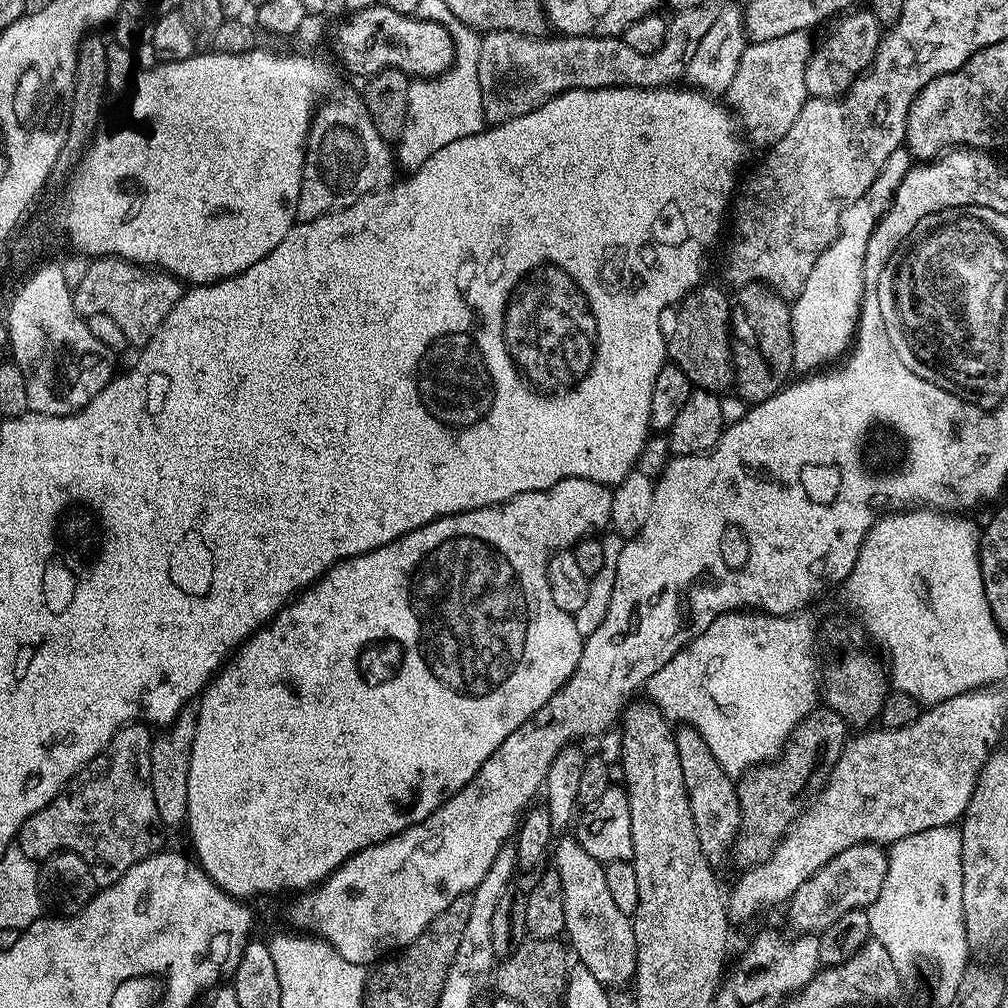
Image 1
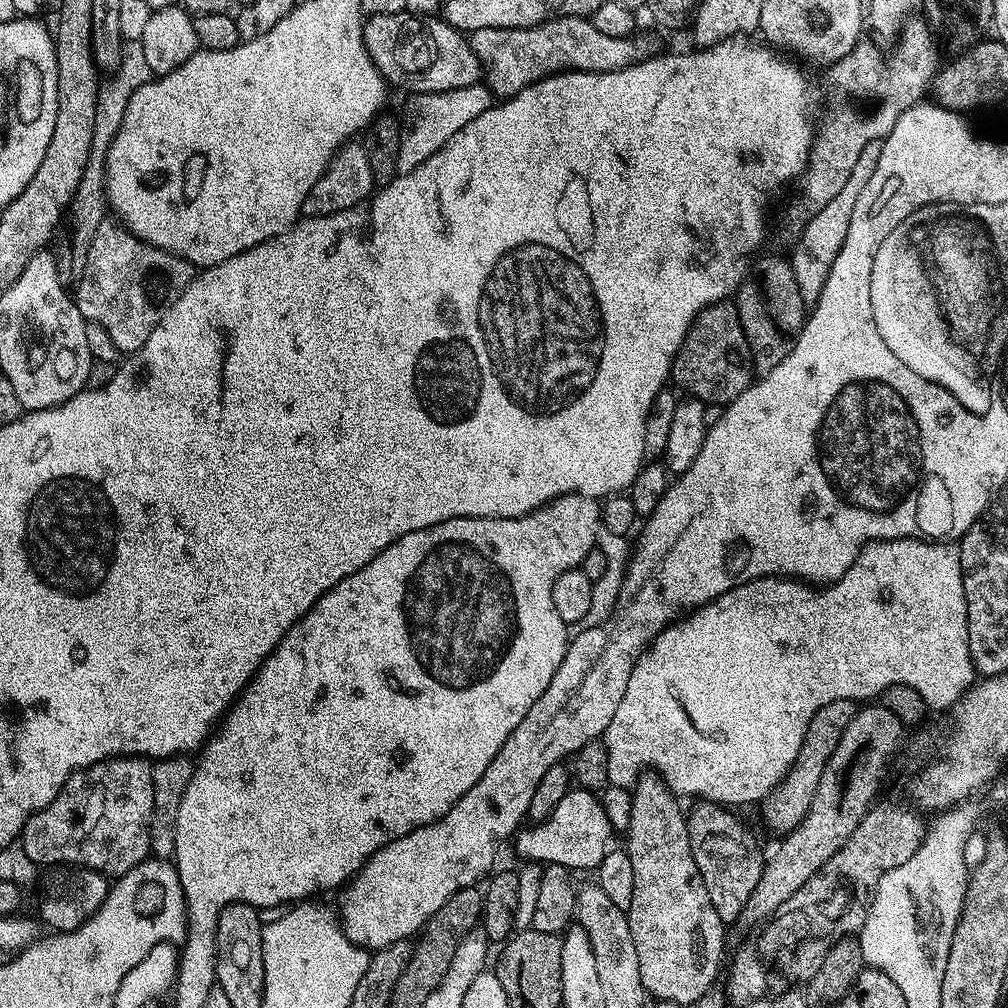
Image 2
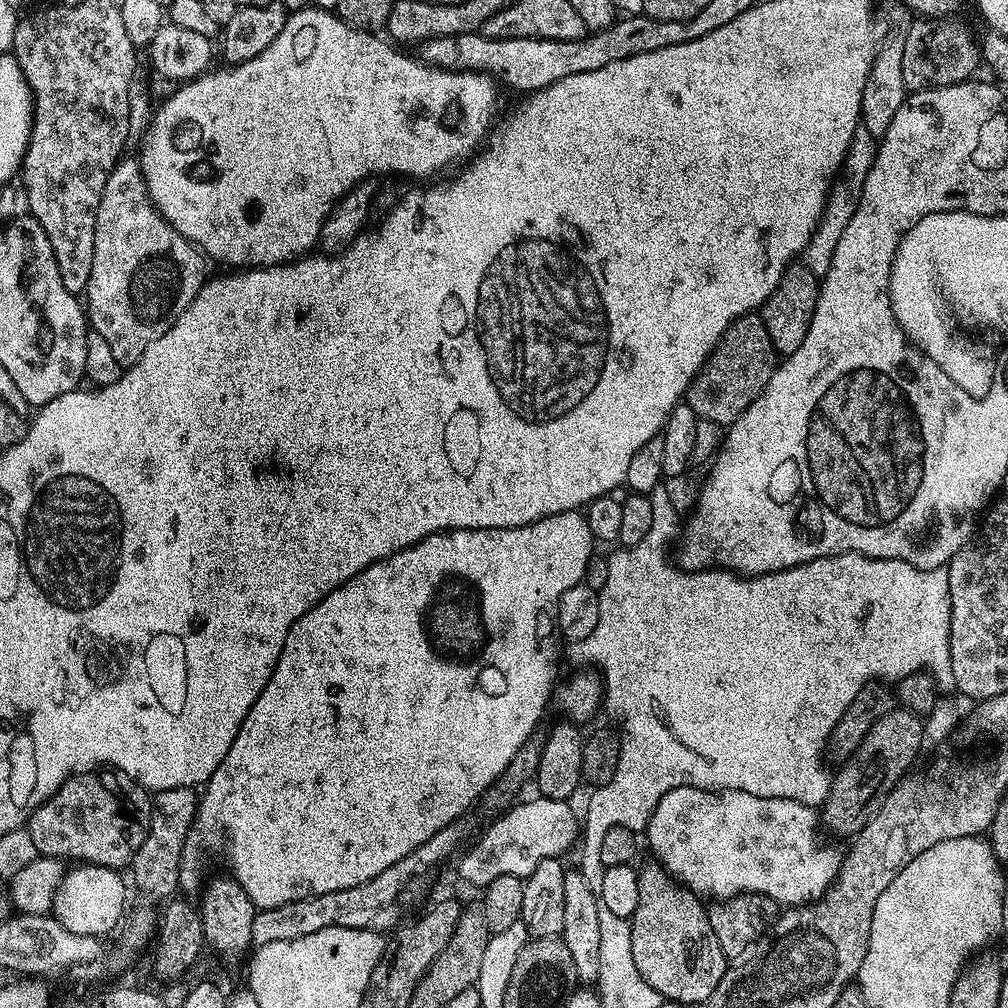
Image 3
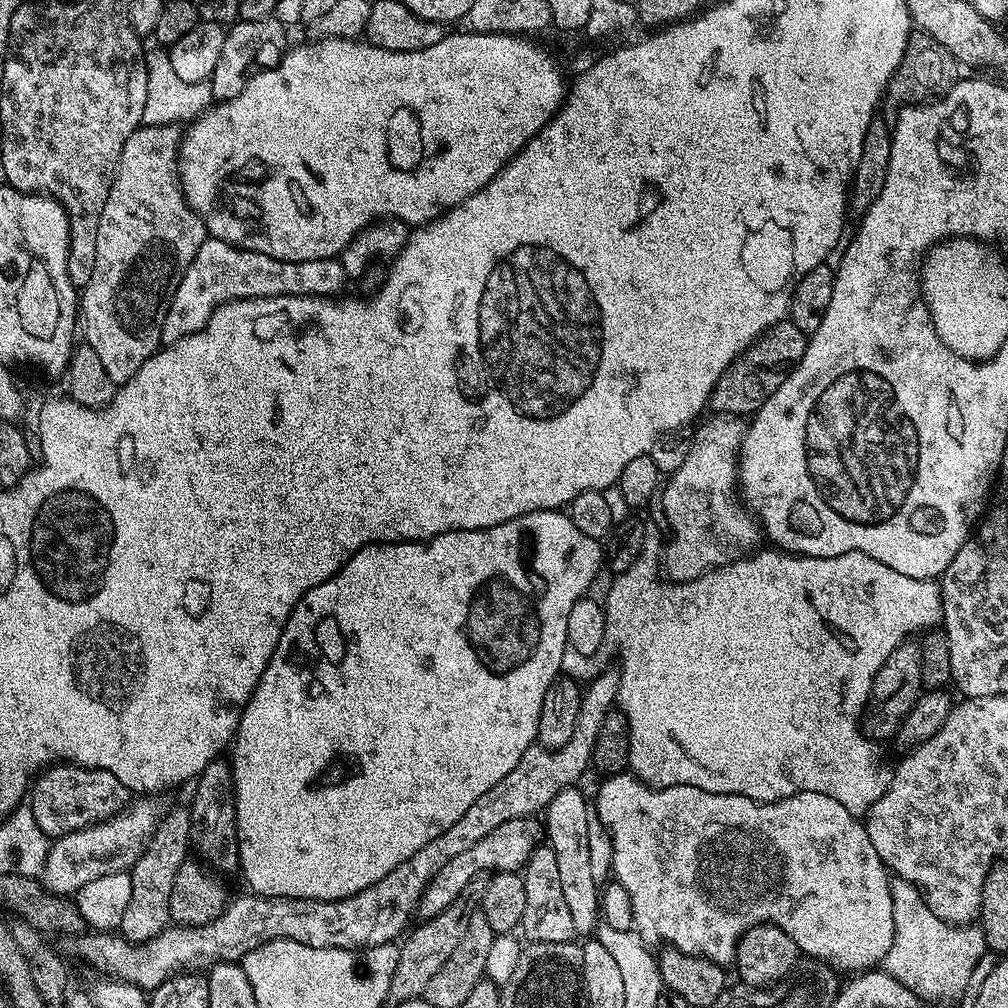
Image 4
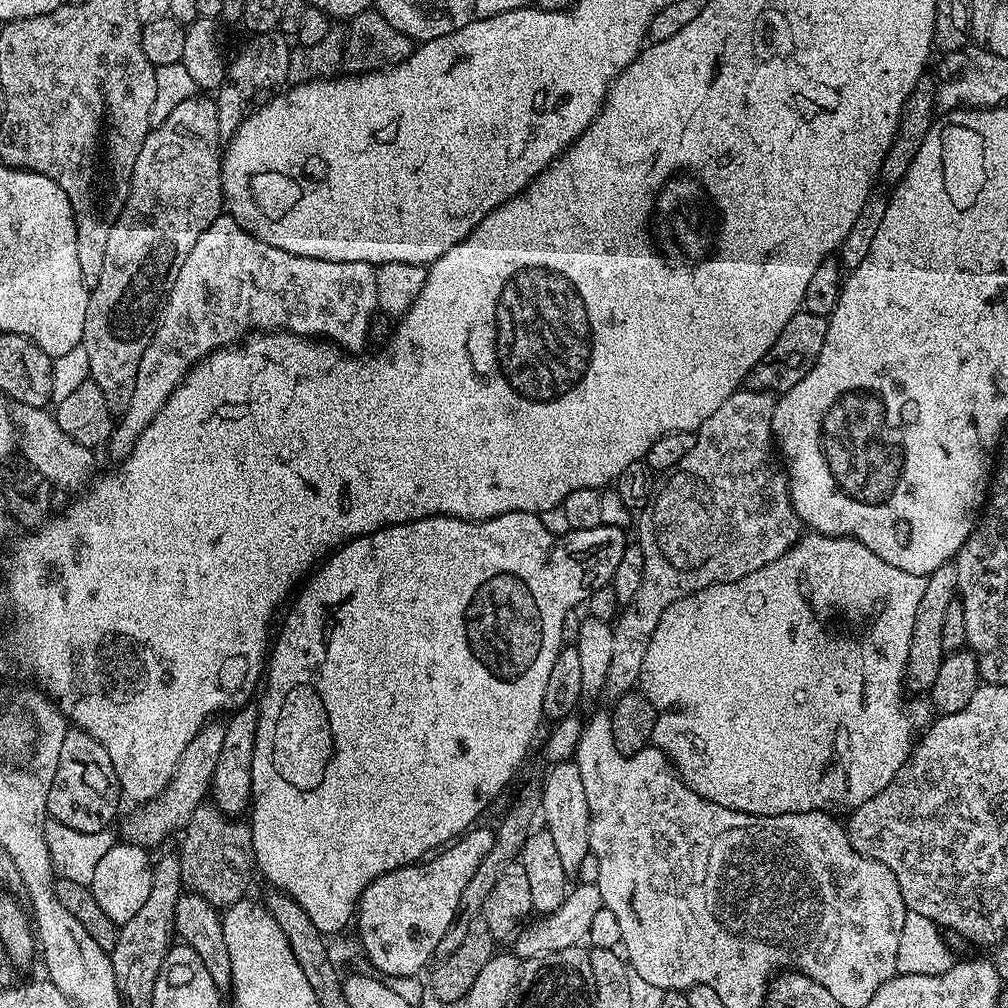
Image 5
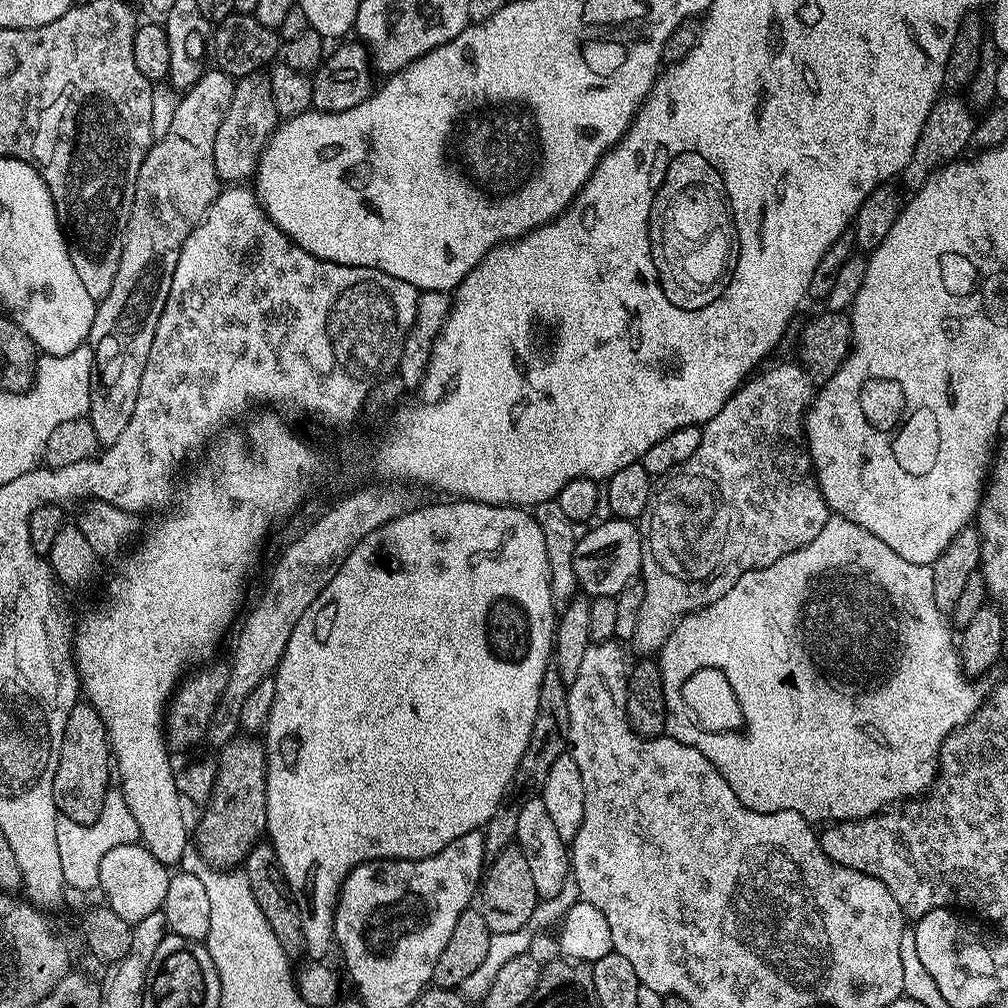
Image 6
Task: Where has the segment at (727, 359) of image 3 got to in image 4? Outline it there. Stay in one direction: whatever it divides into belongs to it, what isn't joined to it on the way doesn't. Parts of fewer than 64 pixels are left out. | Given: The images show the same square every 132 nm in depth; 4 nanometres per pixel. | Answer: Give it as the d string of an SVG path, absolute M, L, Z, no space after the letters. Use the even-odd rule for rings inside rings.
M781 322L764 333L759 340L740 353L722 374L722 378L718 378L712 391L711 411L721 416L751 417L796 369L806 350L808 339L802 330L798 330L798 326L790 322Z

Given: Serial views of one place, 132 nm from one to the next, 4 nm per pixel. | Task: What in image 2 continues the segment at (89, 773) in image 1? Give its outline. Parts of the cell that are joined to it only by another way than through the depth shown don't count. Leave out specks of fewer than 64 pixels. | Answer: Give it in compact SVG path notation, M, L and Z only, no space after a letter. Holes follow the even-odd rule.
M118 756L73 772L54 802L25 822L18 844L37 866L79 866L119 878L149 859L153 810L152 764L139 756Z

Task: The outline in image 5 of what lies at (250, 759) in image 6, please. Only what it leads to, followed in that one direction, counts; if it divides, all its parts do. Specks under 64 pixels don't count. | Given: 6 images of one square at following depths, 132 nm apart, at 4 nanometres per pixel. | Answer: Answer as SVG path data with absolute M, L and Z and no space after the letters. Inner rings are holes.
M205 802L198 810L194 810L194 814L190 814L190 822L186 822L186 826L182 829L181 836L184 837L180 840L178 855L184 888L189 893L200 895L217 910L228 908L249 895L248 887L252 884L252 872L254 876L252 830L245 821L244 824L242 821L243 819L224 815L211 803Z

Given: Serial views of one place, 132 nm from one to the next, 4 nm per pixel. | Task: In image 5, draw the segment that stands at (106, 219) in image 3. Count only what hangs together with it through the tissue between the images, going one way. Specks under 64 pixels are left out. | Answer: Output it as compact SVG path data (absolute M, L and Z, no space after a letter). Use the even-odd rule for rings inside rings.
M200 94L195 98L184 101L175 106L170 116L161 125L153 127L148 136L142 142L142 150L138 150L138 158L134 162L132 171L132 181L126 202L122 206L122 214L110 226L110 238L106 241L106 262L102 266L102 278L98 278L98 286L94 286L88 293L88 305L86 306L86 326L84 327L84 338L82 347L86 350L88 359L88 371L90 378L102 390L102 398L106 398L106 406L114 414L122 414L130 406L134 398L134 378L138 378L138 362L142 354L146 354L146 346L150 346L150 338L154 334L160 309L164 307L164 300L168 296L168 291L172 288L174 278L178 278L178 270L182 270L182 262L186 262L186 257L190 255L190 250L194 250L194 242L202 238L202 230L206 230L222 214L224 208L224 195L222 194L222 184L220 182L220 158L222 155L222 137L218 130L218 110L215 99Z

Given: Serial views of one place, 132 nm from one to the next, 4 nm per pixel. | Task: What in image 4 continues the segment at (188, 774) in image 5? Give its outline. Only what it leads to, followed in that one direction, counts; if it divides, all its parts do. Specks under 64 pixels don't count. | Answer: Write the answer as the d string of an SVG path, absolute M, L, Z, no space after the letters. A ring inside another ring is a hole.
M144 794L133 799L128 807L105 820L103 824L92 824L89 828L80 828L77 832L55 837L44 863L44 887L59 896L72 898L82 890L82 886L94 882L94 878L102 878L102 874L128 872L144 853L145 846L156 833L156 827L164 819L165 811L166 805L160 798Z

